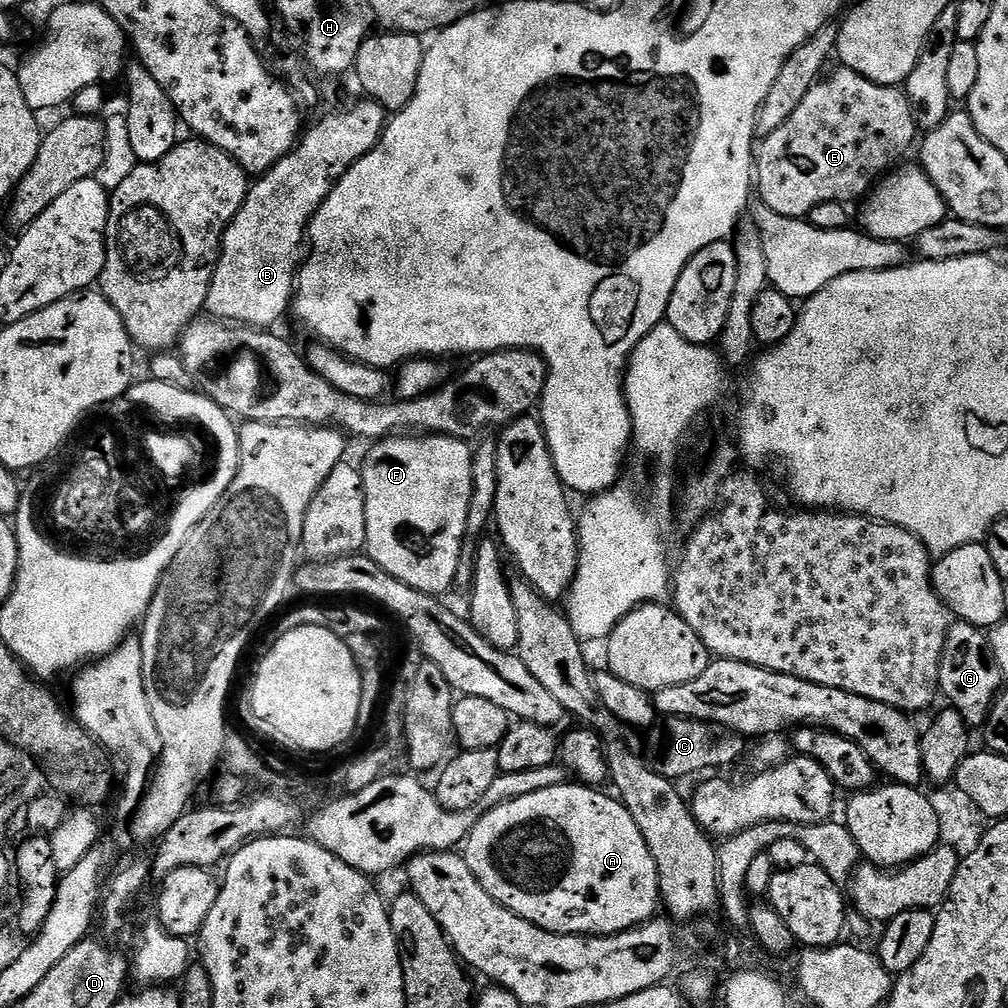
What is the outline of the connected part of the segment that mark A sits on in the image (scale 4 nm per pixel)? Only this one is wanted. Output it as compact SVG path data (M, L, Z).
M569 782L562 786L550 786L550 790L526 794L526 798L514 798L514 802L502 802L502 806L490 810L490 814L483 816L478 826L474 826L462 845L462 855L482 890L486 890L486 894L490 894L494 902L518 914L526 922L545 928L547 932L558 932L562 936L613 936L648 923L657 915L656 907L659 909L662 904L658 870L654 866L654 858L650 858L650 850L646 850L646 838L642 838L642 830L638 830L634 818L630 818L630 810L626 810L626 806L615 795L607 796L604 790L596 786Z

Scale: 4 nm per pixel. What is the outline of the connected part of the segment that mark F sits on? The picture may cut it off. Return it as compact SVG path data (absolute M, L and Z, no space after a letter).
M401 434L371 445L362 463L366 494L366 552L386 574L419 592L439 597L456 582L461 552L468 536L468 511L472 493L473 449L453 436Z

